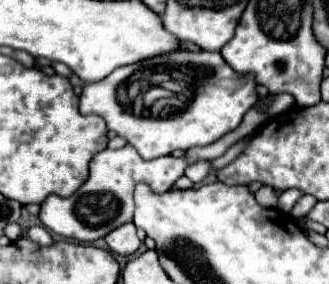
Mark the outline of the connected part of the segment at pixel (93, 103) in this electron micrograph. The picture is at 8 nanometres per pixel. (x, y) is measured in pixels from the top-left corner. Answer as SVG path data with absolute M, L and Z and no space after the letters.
M179 49L175 63L179 65L191 65L191 67L201 67L201 69L213 69L205 83L199 83L193 99L189 99L185 103L185 107L175 113L173 117L137 117L131 115L127 111L123 111L123 107L117 101L117 87L119 83L123 83L123 79L129 79L133 75L133 71L137 71L137 65L127 65L127 67L119 67L115 69L109 77L97 81L97 83L89 83L83 87L81 97L79 97L79 111L83 115L95 113L99 117L105 119L107 127L111 131L115 131L117 135L125 137L127 143L133 145L139 155L143 159L155 159L161 155L169 155L171 151L187 150L195 145L209 145L213 141L217 141L221 135L233 131L243 115L253 107L253 103L257 101L256 82L251 75L239 75L233 73L233 69L224 61L219 52L201 51L191 53L188 49Z

